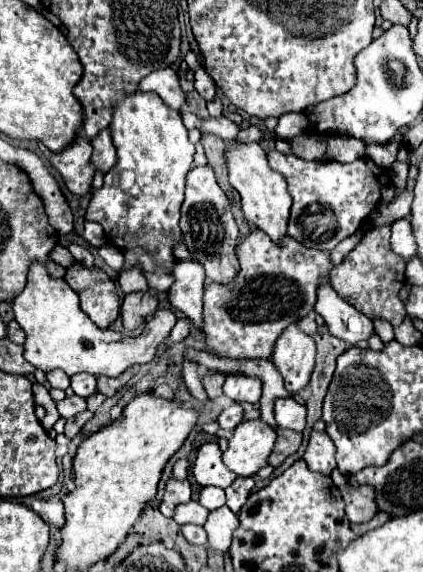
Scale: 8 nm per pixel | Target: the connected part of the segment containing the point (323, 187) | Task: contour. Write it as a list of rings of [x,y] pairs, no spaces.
[[[278,150],[268,152],[268,162],[270,168],[284,174],[288,180],[288,192],[292,196],[292,210],[290,210],[290,222],[288,222],[288,236],[294,240],[300,240],[306,244],[306,248],[318,248],[330,252],[336,244],[340,244],[344,238],[352,236],[364,218],[370,216],[370,212],[376,208],[380,202],[380,190],[384,186],[382,178],[388,174],[388,184],[390,184],[390,172],[376,166],[370,158],[358,158],[352,164],[340,164],[340,162],[310,162],[298,156],[286,156],[280,154]]]

